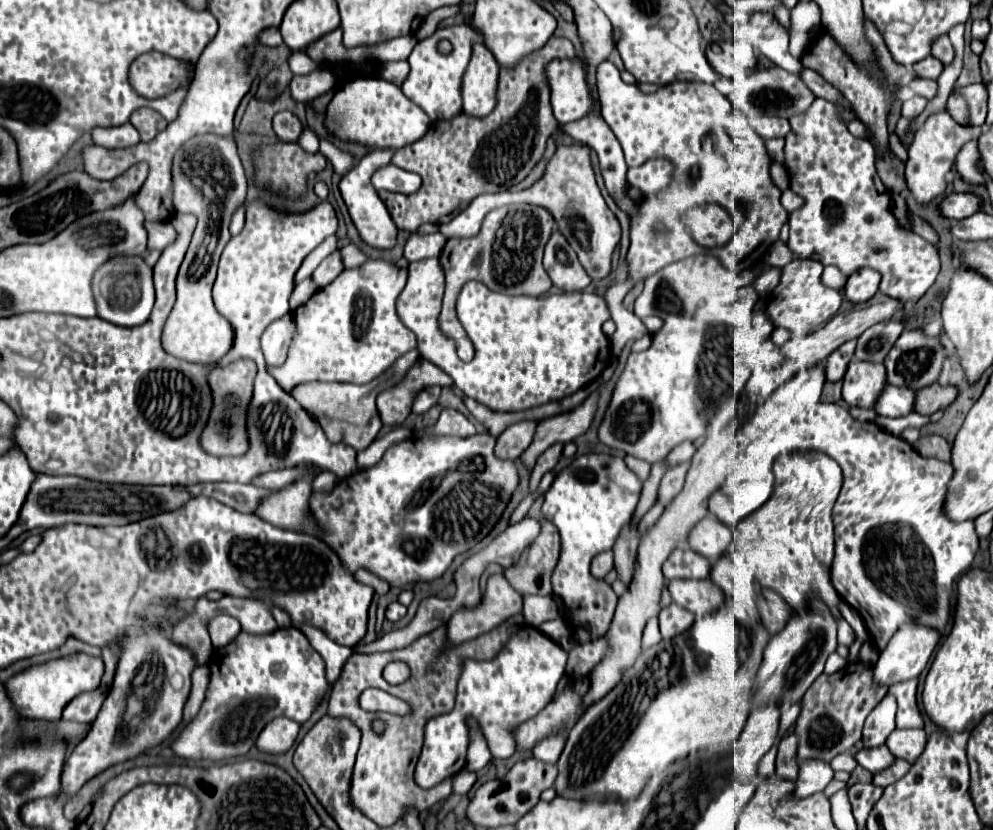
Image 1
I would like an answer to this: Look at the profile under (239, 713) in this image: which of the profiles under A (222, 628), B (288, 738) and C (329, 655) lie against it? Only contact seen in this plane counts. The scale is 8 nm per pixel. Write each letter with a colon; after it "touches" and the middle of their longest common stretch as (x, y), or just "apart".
A: touches (230, 641)
B: touches (274, 719)
C: touches (317, 653)

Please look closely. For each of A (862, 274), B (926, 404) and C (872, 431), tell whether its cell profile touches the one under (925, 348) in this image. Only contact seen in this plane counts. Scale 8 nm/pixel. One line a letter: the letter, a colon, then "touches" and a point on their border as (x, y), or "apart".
A: apart
B: touches (927, 385)
C: apart

